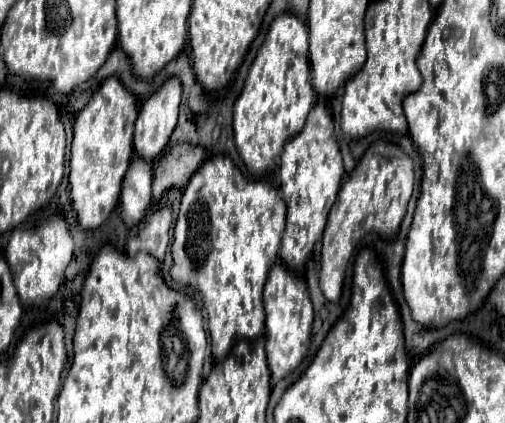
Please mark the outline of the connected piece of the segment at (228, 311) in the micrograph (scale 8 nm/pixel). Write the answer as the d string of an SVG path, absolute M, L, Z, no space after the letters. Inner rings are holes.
M227 155L209 157L195 177L187 183L181 199L181 211L175 223L175 239L171 245L173 269L171 275L177 283L191 285L203 295L203 303L209 315L211 349L217 361L223 361L229 349L241 339L255 339L263 335L265 329L265 309L263 309L263 285L269 269L277 261L281 233L285 225L283 195L271 183L247 181L241 171L233 165Z

